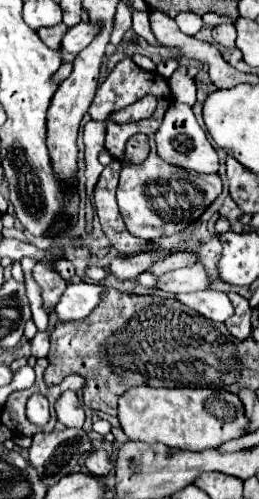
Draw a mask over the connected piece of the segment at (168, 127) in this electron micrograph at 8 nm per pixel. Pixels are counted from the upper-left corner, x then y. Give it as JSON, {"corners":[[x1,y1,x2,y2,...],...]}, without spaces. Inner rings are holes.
{"corners":[[178,101,172,103,172,107,164,115,164,123,160,125,160,129,156,133,156,147,158,147,158,155,172,165,192,169,196,173,218,173,218,167,220,167,218,153,208,143,208,137,206,137,204,129,198,125,190,105,184,105]]}

